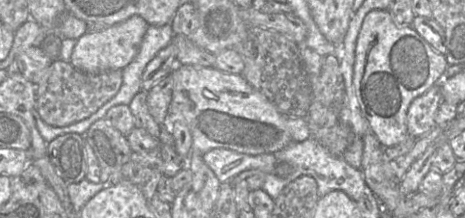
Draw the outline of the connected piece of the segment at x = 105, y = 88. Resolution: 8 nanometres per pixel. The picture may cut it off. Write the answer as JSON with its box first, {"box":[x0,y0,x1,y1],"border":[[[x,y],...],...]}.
{"box":[36,60,122,126],"border":[[[55,60],[53,67],[37,85],[36,110],[50,126],[66,126],[89,118],[112,99],[122,85],[122,70],[90,74],[73,67],[68,61]]]}

